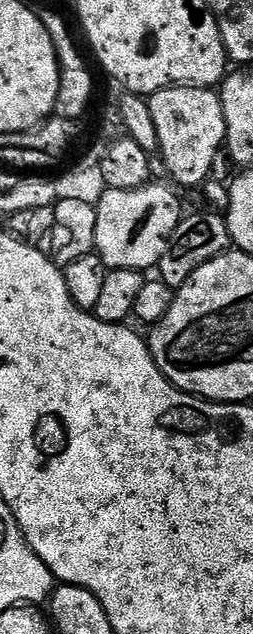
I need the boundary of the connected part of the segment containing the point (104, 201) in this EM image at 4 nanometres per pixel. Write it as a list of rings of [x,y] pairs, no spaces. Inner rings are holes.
[[[153,181],[142,189],[105,190],[96,203],[98,233],[96,251],[105,267],[109,269],[134,269],[151,272],[166,253],[174,229],[180,223],[180,199],[171,186],[163,187]],[[169,187],[169,188],[168,188]],[[172,191],[173,192],[172,192]]]

